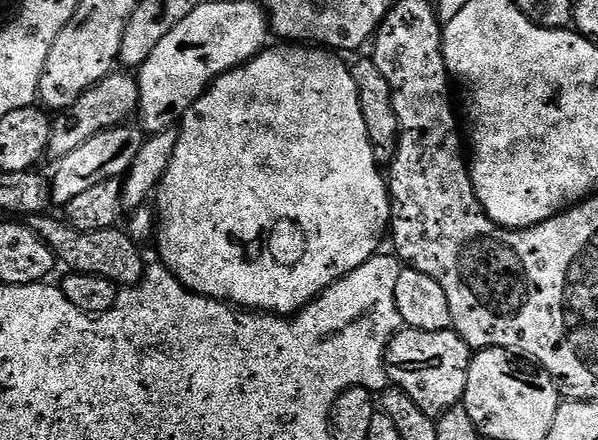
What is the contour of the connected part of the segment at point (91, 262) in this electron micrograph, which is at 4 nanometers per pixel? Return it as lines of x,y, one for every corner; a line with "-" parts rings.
50,212
38,213
26,218
25,223
35,232
37,239
41,239
53,251
56,262
72,273
84,273
85,275
97,275
108,277
120,287
138,285
143,278
145,260
140,242
133,240
127,234
126,228
116,227
105,231
85,231
79,233
66,220
51,217

